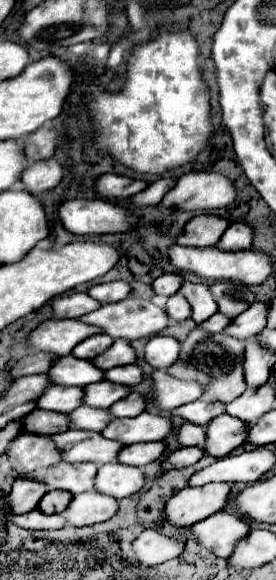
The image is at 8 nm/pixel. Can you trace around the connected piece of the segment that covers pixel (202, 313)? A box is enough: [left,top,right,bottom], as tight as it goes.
[179,281,217,325]

